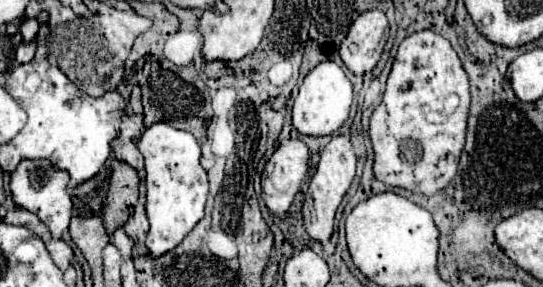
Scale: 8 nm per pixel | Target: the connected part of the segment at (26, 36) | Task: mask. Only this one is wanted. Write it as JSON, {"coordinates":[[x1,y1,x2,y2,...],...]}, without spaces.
{"coordinates":[[24,19,24,23,20,25,20,33,22,33,22,41,30,43,38,33,38,21,36,19]]}

